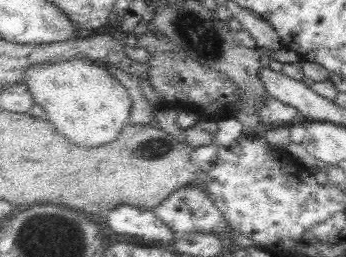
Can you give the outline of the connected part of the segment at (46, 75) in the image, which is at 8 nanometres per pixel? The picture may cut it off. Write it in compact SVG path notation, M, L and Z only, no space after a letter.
M69 58L61 63L35 64L25 70L21 83L33 99L34 105L43 109L45 118L77 144L101 146L111 142L121 127L127 124L131 99L123 86L103 67L80 58Z

